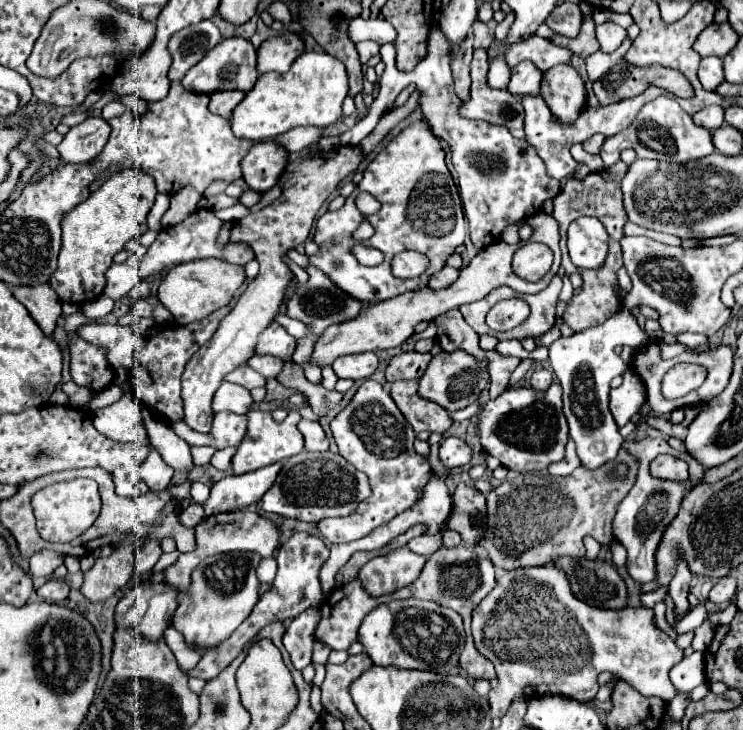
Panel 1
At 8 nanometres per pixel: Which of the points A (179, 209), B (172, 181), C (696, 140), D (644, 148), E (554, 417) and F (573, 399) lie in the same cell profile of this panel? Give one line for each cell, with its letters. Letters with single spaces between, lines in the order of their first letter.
A
B
C D
E
F

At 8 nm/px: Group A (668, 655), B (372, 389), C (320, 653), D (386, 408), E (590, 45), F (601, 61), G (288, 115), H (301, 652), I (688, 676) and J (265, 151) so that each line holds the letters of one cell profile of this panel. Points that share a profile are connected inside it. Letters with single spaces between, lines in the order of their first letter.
A
B D
C
E
F
G
H
I
J

